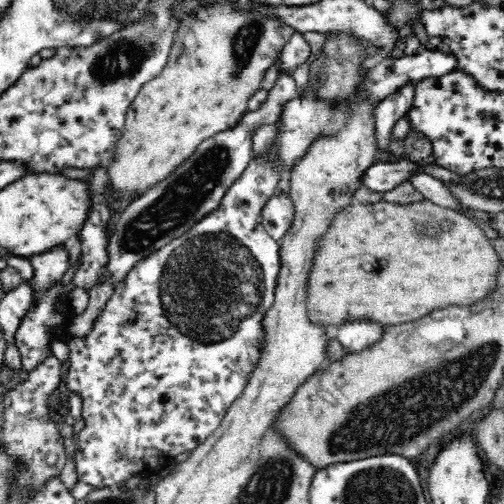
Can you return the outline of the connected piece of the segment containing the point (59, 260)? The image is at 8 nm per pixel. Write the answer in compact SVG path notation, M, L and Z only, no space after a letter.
M54 245L39 255L28 258L33 268L32 278L27 283L32 296L46 292L48 288L56 286L62 280L66 270L70 270L68 248L64 245Z

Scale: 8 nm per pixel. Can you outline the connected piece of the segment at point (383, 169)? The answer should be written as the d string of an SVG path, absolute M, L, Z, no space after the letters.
M405 155L401 157L399 163L374 163L372 166L365 168L361 174L361 186L372 190L372 192L383 193L388 189L394 188L399 182L404 182L412 173L419 173L414 167L414 161L411 161Z

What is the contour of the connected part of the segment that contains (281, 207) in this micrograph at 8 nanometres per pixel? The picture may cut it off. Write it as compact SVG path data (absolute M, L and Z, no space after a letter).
M278 191L265 202L261 217L266 232L274 240L282 240L295 220L292 197L286 192Z

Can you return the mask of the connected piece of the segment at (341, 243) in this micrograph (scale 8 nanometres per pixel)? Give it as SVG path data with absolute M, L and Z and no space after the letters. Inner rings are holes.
M422 199L422 200L421 200L421 201L416 201L416 202L413 202L413 203L408 203L408 204L405 204L405 205L403 205L403 204L398 204L398 203L391 203L391 202L380 202L380 201L379 201L379 202L376 202L376 203L366 203L366 204L364 204L364 203L359 203L359 202L357 202L357 201L353 201L353 202L352 202L352 203L350 203L350 204L347 204L347 205L346 205L346 206L345 206L345 207L342 207L342 208L339 208L339 209L336 209L336 210L335 210L335 213L334 213L334 214L333 214L333 215L332 215L332 220L330 220L330 224L328 224L328 230L325 230L325 231L324 231L324 234L323 234L323 235L320 235L320 236L319 236L319 237L318 237L318 238L317 238L317 241L316 241L316 242L315 242L315 246L316 246L316 250L314 250L314 258L312 258L312 268L310 268L310 272L308 272L308 284L306 284L306 300L305 300L305 303L306 303L306 318L307 318L307 319L308 319L308 322L309 322L309 323L310 323L310 324L315 324L315 325L316 325L316 326L319 326L319 327L320 327L320 328L324 328L324 329L325 329L325 328L328 328L328 326L342 326L342 324L348 324L348 322L354 322L354 320L368 320L368 322L376 322L376 324L382 324L382 326L384 326L384 324L398 324L398 322L406 322L406 320L414 320L414 318L418 318L418 316L422 316L422 314L426 314L426 312L428 312L428 310L432 310L432 308L442 308L442 306L448 306L448 304L460 304L460 305L467 305L467 304L472 304L472 303L473 303L473 302L476 302L476 301L480 301L480 300L483 300L483 296L484 296L484 295L485 295L485 294L486 294L486 293L487 293L487 292L488 292L488 291L489 291L489 290L490 290L490 289L491 289L491 288L492 288L492 287L493 287L493 286L494 286L494 285L495 285L495 274L496 274L496 271L497 271L497 268L498 268L498 267L499 267L499 264L500 264L500 263L502 263L502 260L501 260L501 259L500 259L500 257L498 257L498 256L497 256L497 254L496 254L496 253L495 253L495 252L494 252L494 250L492 250L492 247L491 247L491 246L490 246L490 245L489 245L489 239L488 239L488 238L487 238L487 237L486 237L486 236L485 236L485 235L484 235L484 233L482 233L482 231L480 231L480 230L479 230L479 228L478 228L478 226L476 226L476 224L475 224L475 223L474 223L474 222L472 222L472 221L471 221L471 220L469 220L469 218L467 218L467 217L464 217L464 216L463 216L463 215L459 215L459 214L458 214L458 213L456 213L456 211L453 211L453 210L452 210L452 208L450 208L450 207L443 207L443 206L440 206L440 205L437 205L437 204L434 204L434 203L433 203L433 202L430 202L430 201L429 201L429 200L426 200L426 199ZM428 218L440 218L440 220L444 220L444 225L441 225L441 226L440 226L440 228L442 228L442 226L444 226L444 232L442 232L442 234L440 234L440 236L438 236L438 240L430 240L430 238L426 238L426 236L420 236L420 234L416 234L416 232L414 232L414 220L418 220L418 222L424 222L424 220L428 220Z

